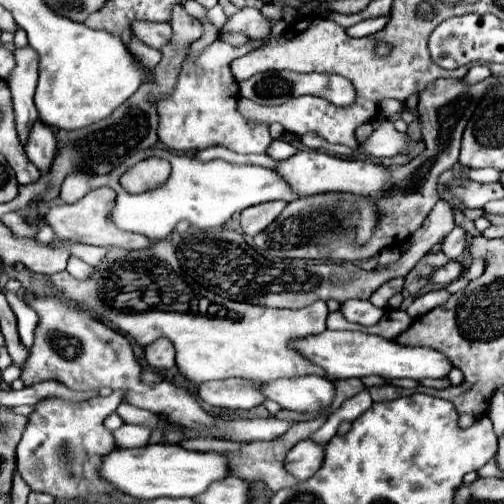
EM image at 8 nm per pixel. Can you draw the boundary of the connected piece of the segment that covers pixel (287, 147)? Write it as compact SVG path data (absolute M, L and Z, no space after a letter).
M274 140L272 146L268 148L268 156L276 158L276 160L286 160L286 158L294 156L296 152L298 152L298 150L296 150L292 144L288 144L288 142L280 142L280 140Z

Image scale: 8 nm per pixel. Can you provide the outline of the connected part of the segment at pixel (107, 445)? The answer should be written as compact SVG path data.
M116 390L108 398L96 396L80 404L70 404L60 398L46 398L36 404L36 410L28 416L30 422L16 448L18 450L18 474L24 478L24 482L30 486L32 492L44 492L44 494L52 494L54 498L72 500L72 498L84 498L88 494L110 494L116 490L108 480L100 476L102 458L118 448L112 438L112 432L104 426L104 418L120 406L124 396L126 396L126 390Z

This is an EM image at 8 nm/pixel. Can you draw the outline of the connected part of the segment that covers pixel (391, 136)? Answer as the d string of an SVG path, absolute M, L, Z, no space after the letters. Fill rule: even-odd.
M388 120L384 126L374 130L366 142L358 142L356 152L362 156L372 156L372 158L384 158L384 156L394 156L398 152L408 152L410 140L406 134L400 134L394 124Z

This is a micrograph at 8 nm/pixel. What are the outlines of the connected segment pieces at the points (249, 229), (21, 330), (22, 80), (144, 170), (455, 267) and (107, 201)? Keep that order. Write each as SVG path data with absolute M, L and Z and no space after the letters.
M264 202L260 206L250 206L240 216L240 226L244 234L256 236L260 230L264 230L272 220L278 218L278 214L284 210L284 202Z
M4 290L6 298L8 298L8 304L10 308L14 310L16 318L18 318L18 336L20 336L20 342L30 348L32 342L34 342L34 328L36 328L36 322L38 322L38 316L36 312L32 312L28 306L22 306L22 298L18 298L14 292L8 292Z
M26 46L24 50L16 50L14 58L16 58L16 68L12 70L6 82L12 90L12 100L16 110L16 128L18 128L20 140L26 142L32 122L36 122L38 118L38 110L34 106L34 90L38 80L38 56L30 46Z
M151 156L134 164L120 178L120 184L128 192L144 192L144 190L152 190L160 186L164 180L168 179L170 172L171 166L167 160Z
M450 260L446 266L438 268L438 270L430 276L430 280L436 282L436 284L440 284L440 286L448 286L450 282L458 280L458 278L462 276L462 272L464 272L464 266L462 266L460 262L456 262L456 260Z
M96 188L92 190L84 200L76 204L60 204L52 206L46 214L46 224L50 224L60 240L72 240L82 244L94 244L94 246L118 246L124 250L142 250L150 246L150 240L142 234L122 232L112 222L112 210L114 210L116 192L112 188Z

